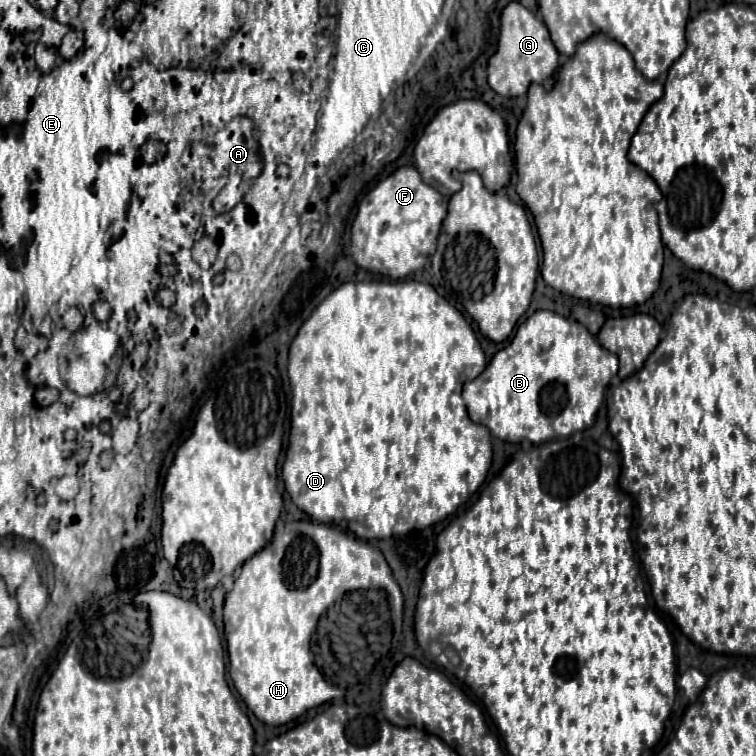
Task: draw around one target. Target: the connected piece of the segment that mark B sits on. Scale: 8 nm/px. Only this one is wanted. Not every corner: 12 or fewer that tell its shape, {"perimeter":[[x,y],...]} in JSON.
{"perimeter":[[535,311],[461,397],[507,443],[595,423],[617,355]]}

